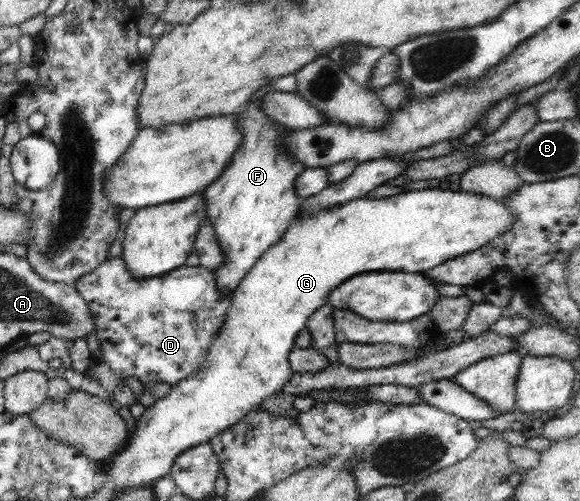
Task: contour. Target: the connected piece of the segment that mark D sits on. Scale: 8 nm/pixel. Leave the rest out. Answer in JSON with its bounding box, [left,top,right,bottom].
[73,256,233,385]

